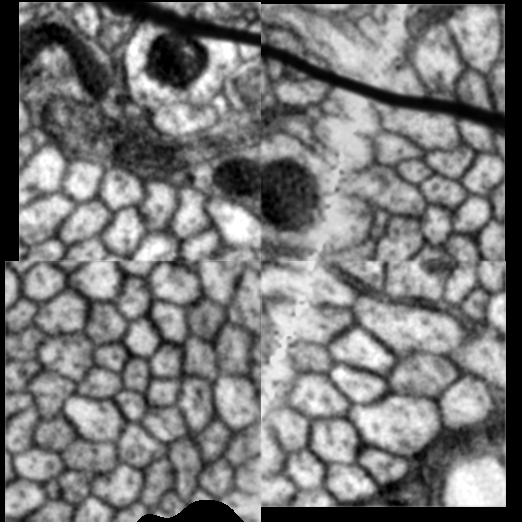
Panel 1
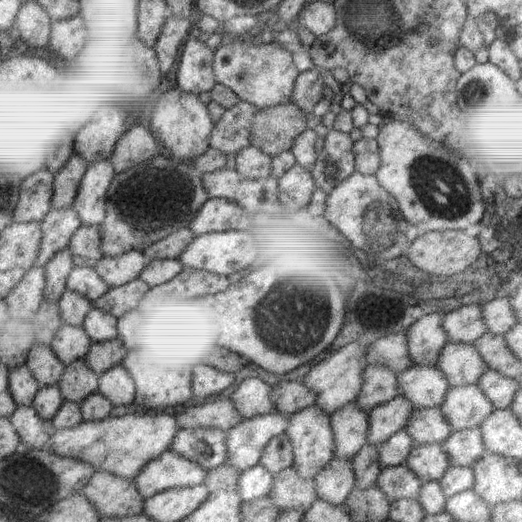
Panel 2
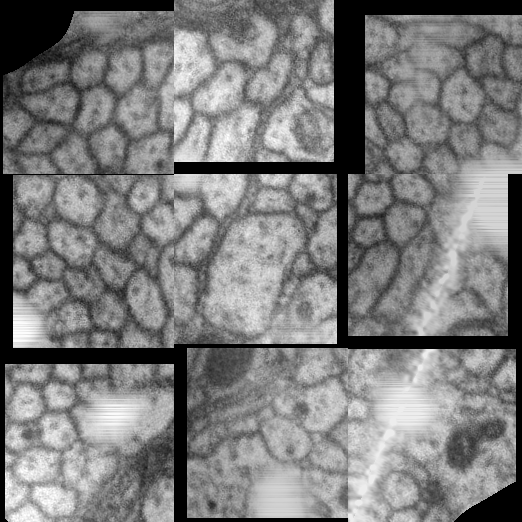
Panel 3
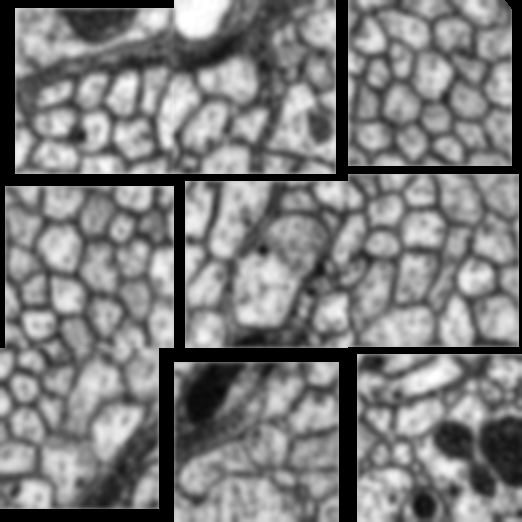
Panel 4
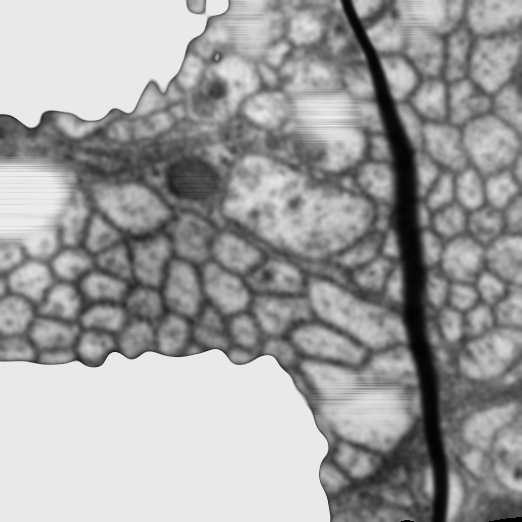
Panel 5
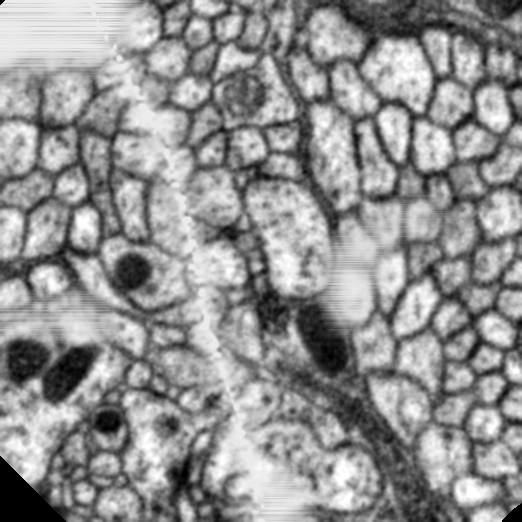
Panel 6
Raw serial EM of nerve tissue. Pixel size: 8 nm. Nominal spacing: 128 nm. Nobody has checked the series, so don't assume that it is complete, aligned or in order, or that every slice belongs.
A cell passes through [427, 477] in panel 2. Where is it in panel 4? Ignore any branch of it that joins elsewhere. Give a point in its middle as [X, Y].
[39, 324]

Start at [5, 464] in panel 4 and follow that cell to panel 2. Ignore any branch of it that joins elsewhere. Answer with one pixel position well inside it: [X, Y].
[500, 358]

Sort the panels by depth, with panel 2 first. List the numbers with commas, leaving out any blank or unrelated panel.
2, 1, 5, 3, 6, 4

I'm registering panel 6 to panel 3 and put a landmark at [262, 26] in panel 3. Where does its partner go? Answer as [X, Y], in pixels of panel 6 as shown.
[316, 1]

